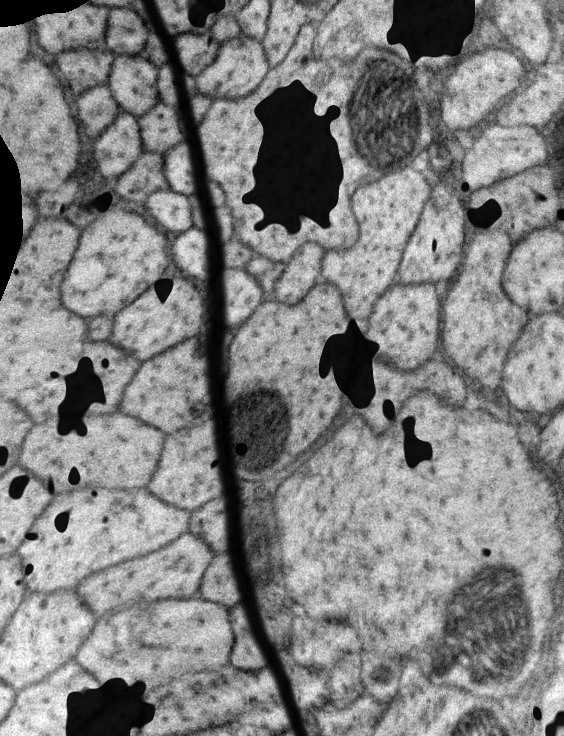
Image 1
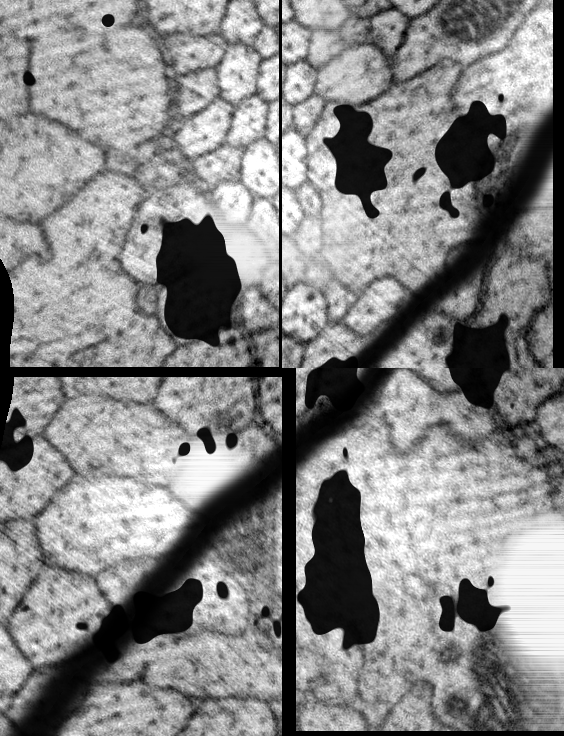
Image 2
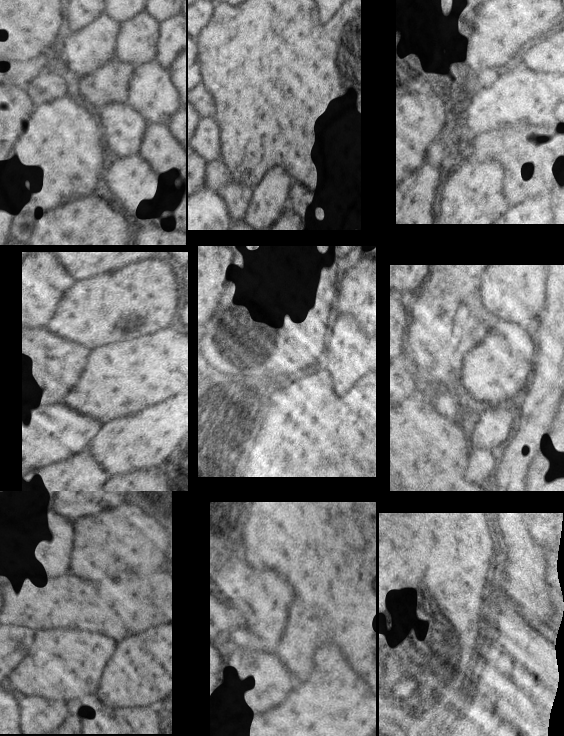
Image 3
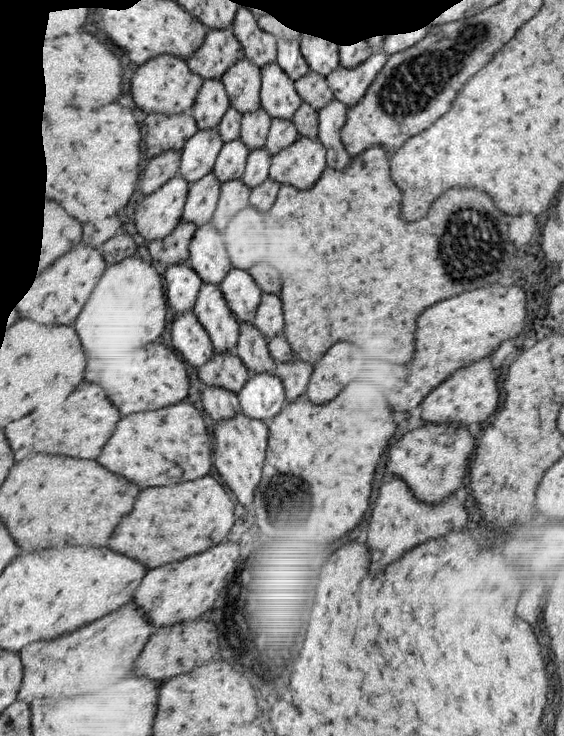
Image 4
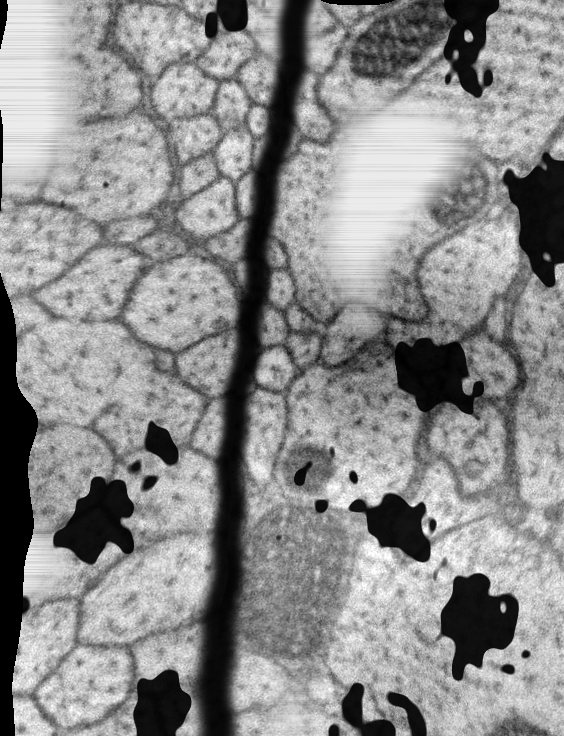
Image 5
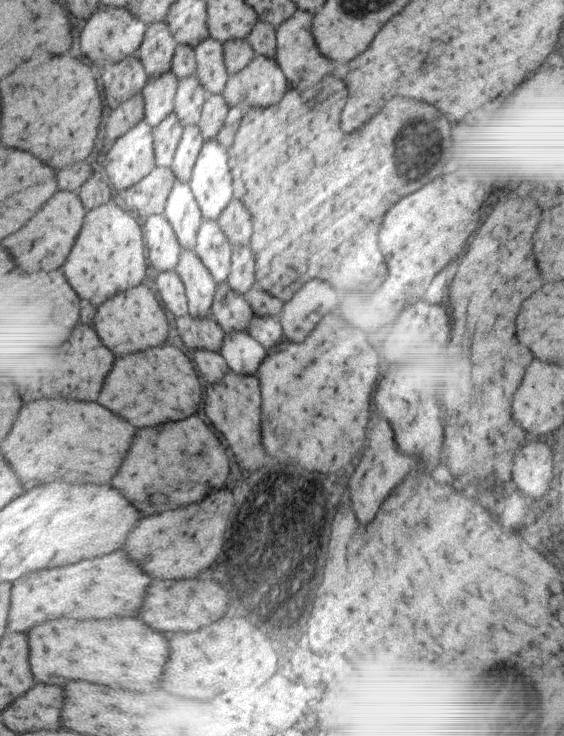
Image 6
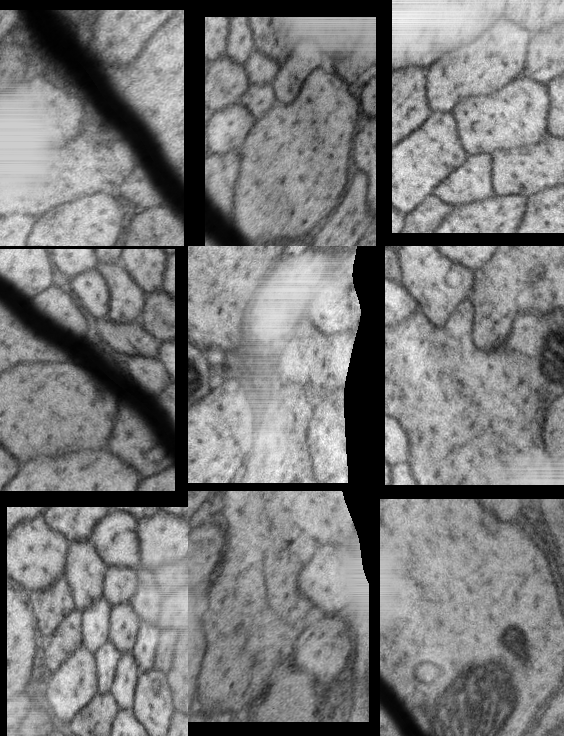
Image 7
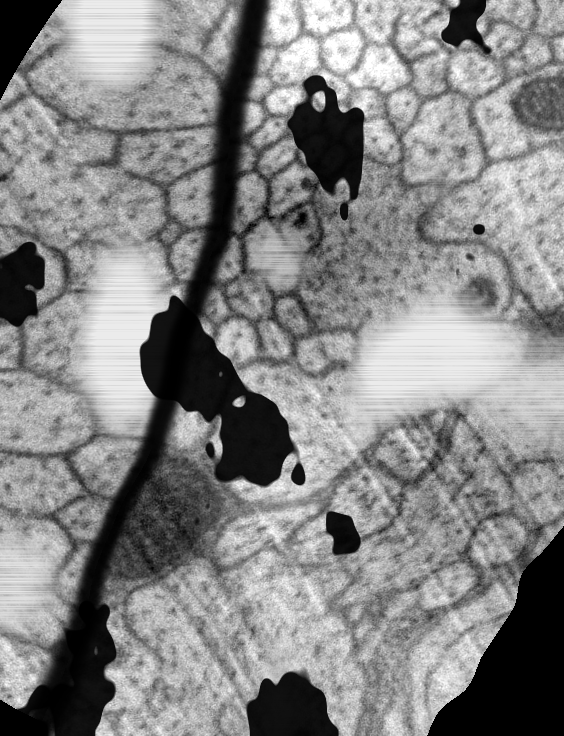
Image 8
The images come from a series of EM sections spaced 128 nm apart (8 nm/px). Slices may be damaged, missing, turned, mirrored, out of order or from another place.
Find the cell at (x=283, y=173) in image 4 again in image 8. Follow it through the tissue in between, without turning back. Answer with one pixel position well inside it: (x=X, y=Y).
(x=374, y=138)

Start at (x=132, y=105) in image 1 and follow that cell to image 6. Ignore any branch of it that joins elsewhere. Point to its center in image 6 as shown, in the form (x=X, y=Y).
(x=159, y=93)

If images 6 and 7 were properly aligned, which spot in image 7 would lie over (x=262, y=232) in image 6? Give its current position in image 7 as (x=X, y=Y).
(x=410, y=436)

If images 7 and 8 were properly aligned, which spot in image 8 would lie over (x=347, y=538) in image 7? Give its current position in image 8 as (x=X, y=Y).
(x=536, y=515)

